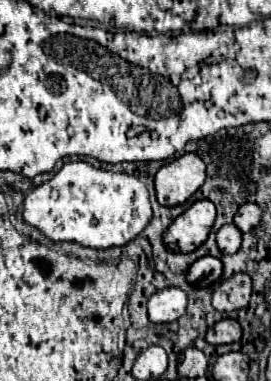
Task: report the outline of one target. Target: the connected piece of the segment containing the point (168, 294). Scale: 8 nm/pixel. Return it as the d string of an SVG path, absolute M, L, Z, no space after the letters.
M165 288L155 292L149 302L149 320L155 324L169 324L175 322L185 314L187 308L187 294L181 288Z

